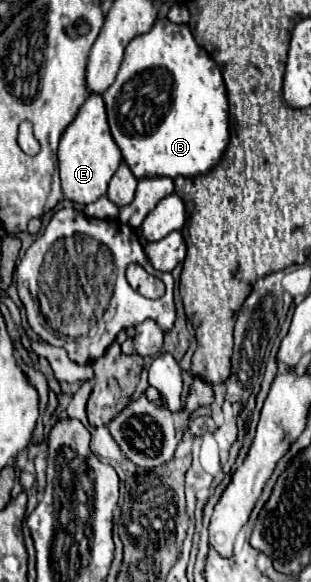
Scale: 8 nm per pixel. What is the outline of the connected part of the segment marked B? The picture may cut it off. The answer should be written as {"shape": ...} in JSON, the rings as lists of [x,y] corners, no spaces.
{"shape":[[[162,18],[154,24],[154,28],[146,34],[136,36],[124,52],[124,62],[120,66],[120,72],[114,80],[114,84],[102,94],[104,102],[106,102],[106,114],[108,114],[108,124],[112,130],[112,136],[116,140],[116,144],[122,150],[122,158],[124,162],[130,166],[132,174],[136,178],[146,178],[146,176],[198,176],[208,172],[222,156],[224,148],[228,146],[228,98],[226,98],[226,88],[224,88],[224,78],[220,74],[220,68],[216,66],[216,62],[206,54],[206,50],[202,50],[196,42],[194,36],[190,32],[190,28],[186,24],[172,24],[168,18]]]}

